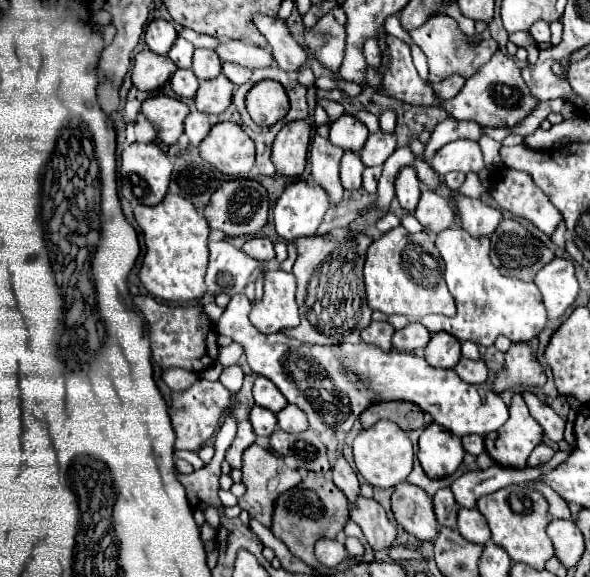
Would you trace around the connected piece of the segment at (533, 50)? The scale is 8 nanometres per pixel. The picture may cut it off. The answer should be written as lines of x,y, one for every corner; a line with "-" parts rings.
519,31
517,34
510,34
509,40
515,42
515,45
522,46
528,50
528,63
534,64
539,56
539,44
533,39
527,31

